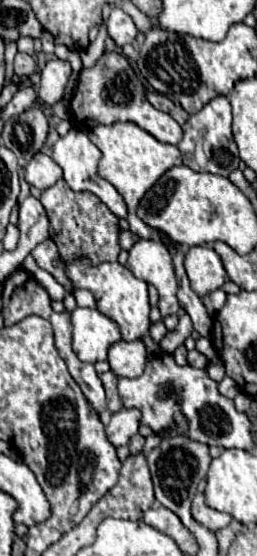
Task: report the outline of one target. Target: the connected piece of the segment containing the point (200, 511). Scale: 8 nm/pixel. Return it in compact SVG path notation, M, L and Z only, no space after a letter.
M196 493L194 501L192 501L192 517L198 523L202 523L204 527L208 527L210 531L218 531L218 529L226 527L232 521L232 517L228 513L222 513L222 511L216 511L216 509L208 507L204 503L204 495L202 493Z

